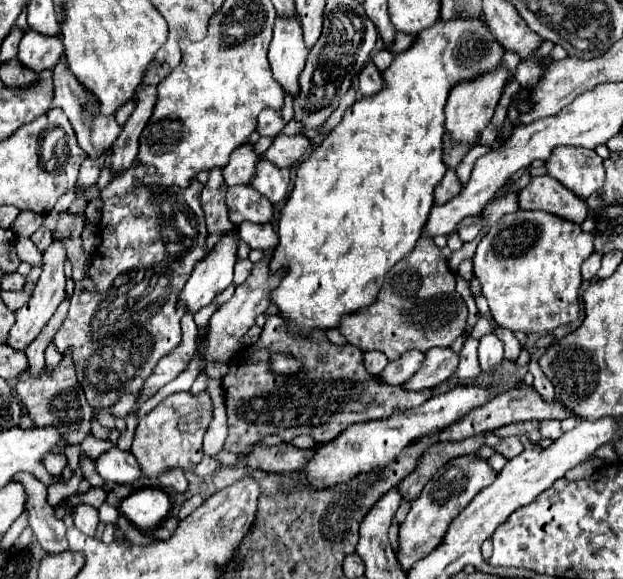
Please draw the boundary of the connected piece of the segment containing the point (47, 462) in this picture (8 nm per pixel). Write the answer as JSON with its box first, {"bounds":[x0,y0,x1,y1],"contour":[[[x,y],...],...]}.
{"bounds":[42,452,66,476],"contour":[[[48,452],[46,456],[42,456],[42,464],[44,464],[44,468],[52,476],[60,476],[62,468],[66,466],[66,456],[64,454],[52,454],[52,452]]]}

